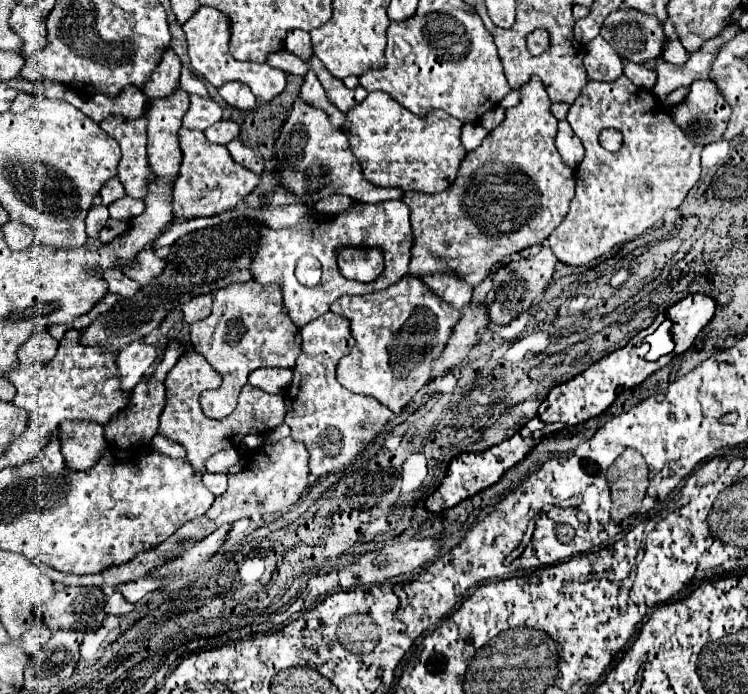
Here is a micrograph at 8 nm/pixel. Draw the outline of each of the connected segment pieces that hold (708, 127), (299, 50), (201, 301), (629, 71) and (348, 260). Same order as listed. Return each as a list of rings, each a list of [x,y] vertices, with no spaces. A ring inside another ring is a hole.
[[[695,80],[691,84],[691,90],[689,88],[673,90],[669,94],[669,98],[665,100],[665,104],[671,108],[677,106],[671,110],[675,124],[679,124],[683,128],[683,132],[687,132],[691,136],[691,140],[699,140],[701,144],[711,144],[711,142],[721,140],[721,136],[727,128],[727,120],[731,116],[731,108],[727,108],[727,102],[719,96],[719,92],[715,92],[715,86],[711,84],[711,80]],[[685,96],[687,96],[687,100],[685,100]]]
[[[291,30],[291,32],[287,34],[287,44],[285,44],[285,48],[287,48],[291,54],[299,56],[301,60],[309,60],[309,58],[313,56],[311,38],[309,38],[309,34],[303,32],[303,30]]]
[[[203,294],[203,296],[197,296],[193,298],[191,302],[183,304],[181,310],[183,310],[183,316],[185,316],[185,322],[193,324],[197,320],[203,320],[211,314],[211,302],[213,302],[213,296],[211,294]]]
[[[629,62],[625,66],[625,72],[623,72],[635,86],[639,88],[647,88],[647,90],[653,90],[655,88],[655,82],[657,82],[657,74],[655,70],[649,70],[647,66],[643,64],[635,64],[635,62]]]
[[[343,248],[337,266],[345,278],[371,282],[383,272],[383,252],[379,248]]]

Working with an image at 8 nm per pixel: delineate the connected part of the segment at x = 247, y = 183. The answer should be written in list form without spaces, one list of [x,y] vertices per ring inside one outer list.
[[[181,128],[181,152],[183,162],[173,182],[173,216],[191,220],[203,216],[215,216],[229,208],[235,208],[239,200],[251,194],[259,186],[259,176],[237,164],[225,145],[213,144],[201,130]]]

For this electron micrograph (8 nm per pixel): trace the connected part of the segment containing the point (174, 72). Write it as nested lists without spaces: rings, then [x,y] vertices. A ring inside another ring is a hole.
[[[169,48],[163,54],[163,60],[159,66],[151,72],[149,80],[143,86],[143,94],[147,98],[165,98],[171,96],[173,90],[179,88],[179,70],[181,70],[181,60],[179,56]]]

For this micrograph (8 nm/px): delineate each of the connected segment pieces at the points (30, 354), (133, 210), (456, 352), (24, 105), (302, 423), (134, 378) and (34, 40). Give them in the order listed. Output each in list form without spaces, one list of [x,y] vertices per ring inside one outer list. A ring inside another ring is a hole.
[[[35,328],[27,342],[23,342],[17,350],[17,358],[21,362],[47,362],[57,352],[57,340],[49,334],[47,328]]]
[[[123,196],[109,206],[111,218],[115,218],[115,220],[131,220],[131,218],[143,214],[143,210],[145,210],[145,202],[135,200],[131,196]]]
[[[471,302],[465,304],[461,308],[461,316],[459,322],[455,324],[449,342],[443,350],[443,354],[439,356],[439,360],[435,360],[433,368],[431,368],[431,380],[443,376],[445,372],[453,370],[455,366],[459,366],[469,350],[479,344],[479,330],[489,328],[491,320],[489,320],[489,312],[487,306],[483,302]]]
[[[19,94],[17,100],[13,102],[11,110],[13,110],[13,112],[25,112],[25,110],[29,110],[33,104],[35,104],[35,96],[33,96],[33,94]]]
[[[327,312],[319,320],[307,324],[307,328],[300,328],[299,333],[303,336],[303,346],[293,368],[295,376],[289,394],[285,394],[289,396],[285,398],[285,424],[291,428],[291,436],[295,440],[307,444],[311,452],[311,474],[323,476],[343,466],[343,454],[355,454],[363,446],[367,446],[383,430],[383,426],[391,418],[391,412],[373,396],[345,390],[335,378],[337,360],[351,352],[355,344],[347,328],[347,320],[335,316],[333,312]],[[341,446],[347,446],[351,450],[343,450]]]
[[[135,342],[135,344],[129,344],[127,348],[123,348],[115,360],[117,368],[119,368],[119,378],[121,378],[121,390],[133,392],[135,386],[149,372],[151,364],[155,364],[155,360],[157,360],[155,346]]]
[[[17,4],[11,12],[9,26],[13,28],[15,34],[23,38],[23,56],[29,58],[47,44],[47,26],[45,26],[45,16],[39,14],[31,6],[21,6]]]

